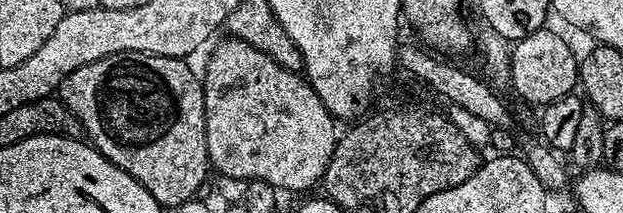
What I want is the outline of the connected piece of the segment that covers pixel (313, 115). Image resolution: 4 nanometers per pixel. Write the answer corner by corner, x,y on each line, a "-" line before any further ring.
227,38
210,57
203,74
208,161
219,176
270,183
277,190
302,191
323,178
336,150
336,121
309,82
238,38

